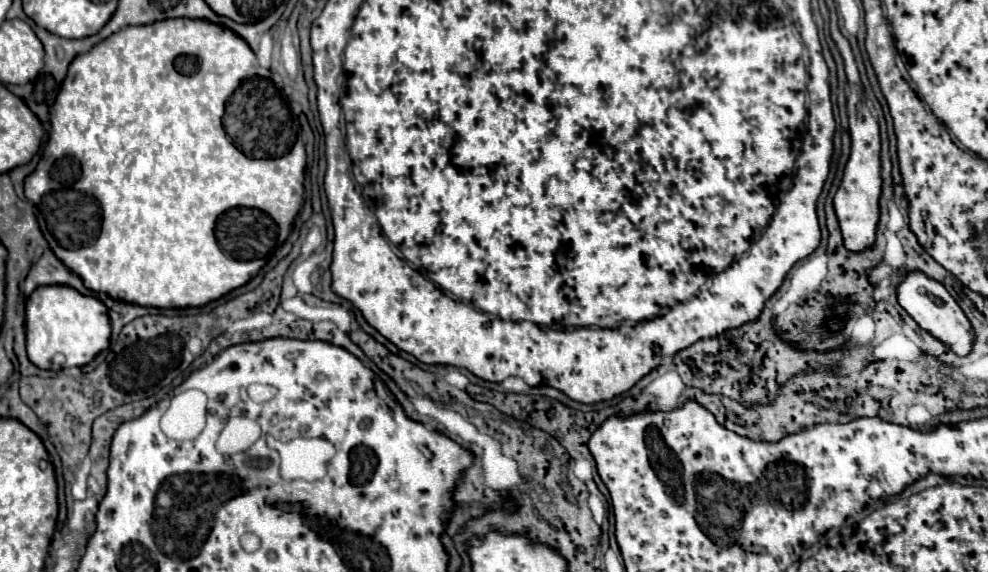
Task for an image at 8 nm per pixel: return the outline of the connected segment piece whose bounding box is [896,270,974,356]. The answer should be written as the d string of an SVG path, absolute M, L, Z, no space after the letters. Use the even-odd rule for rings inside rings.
M914 270L914 272L906 272L902 282L898 284L896 288L896 298L898 298L898 304L924 328L928 330L932 336L936 336L938 340L942 340L944 344L948 344L958 356L966 356L972 348L972 326L968 322L968 318L964 316L964 312L960 310L960 306L956 304L956 300L948 294L948 290L928 278L924 272L920 270Z

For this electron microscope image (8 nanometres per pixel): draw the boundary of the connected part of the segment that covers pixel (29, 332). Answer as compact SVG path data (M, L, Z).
M40 286L26 298L26 348L28 358L42 370L62 370L72 366L86 366L94 356L110 346L110 318L108 308L94 296L82 296L70 286Z

